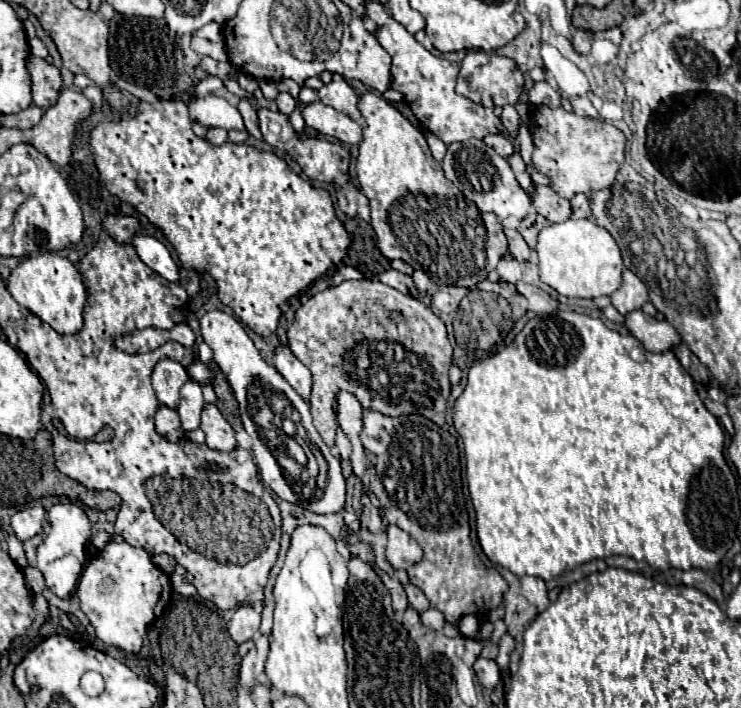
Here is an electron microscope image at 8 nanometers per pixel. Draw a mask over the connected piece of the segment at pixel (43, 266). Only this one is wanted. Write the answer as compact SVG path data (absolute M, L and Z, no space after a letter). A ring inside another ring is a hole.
M33 254L23 260L7 278L7 290L17 304L31 310L59 334L73 334L83 326L83 304L87 290L73 262L59 254Z

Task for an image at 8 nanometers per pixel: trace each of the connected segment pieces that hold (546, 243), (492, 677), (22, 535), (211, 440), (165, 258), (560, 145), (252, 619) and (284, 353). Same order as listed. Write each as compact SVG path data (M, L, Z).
M565 220L541 230L537 238L539 276L545 284L567 298L609 296L621 286L623 260L615 238L591 220Z
M477 658L475 666L473 666L477 680L481 682L481 686L485 686L487 690L493 690L501 678L499 668L495 664L495 660L487 660L487 658Z
M31 506L31 508L25 508L25 510L19 510L11 516L11 528L15 532L15 536L25 542L29 540L31 536L39 534L41 532L41 526L43 526L43 520L45 520L45 510L43 506Z
M205 406L203 414L201 414L201 430L205 432L205 444L211 450L231 452L237 448L235 430L221 416L217 406Z
M135 234L131 238L131 244L137 252L137 256L155 272L159 272L165 280L171 280L171 282L177 282L179 280L179 270L177 270L177 264L173 262L169 250L157 240L157 238L151 238L151 236L145 236L145 234Z
M535 106L531 114L531 138L533 138L533 164L551 178L551 188L563 198L575 194L593 194L615 184L615 176L625 162L625 134L609 122L577 116L563 108Z
M241 606L229 620L227 630L231 638L237 642L237 646L241 646L243 642L253 640L255 632L259 630L259 624L261 624L261 614L251 606Z
M279 344L275 348L271 362L279 370L279 374L297 390L297 394L303 396L303 400L309 400L311 372L293 356L293 352L287 344Z

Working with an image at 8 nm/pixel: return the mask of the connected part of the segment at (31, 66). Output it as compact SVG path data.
M35 56L27 58L27 70L31 76L33 104L47 110L57 100L57 94L61 88L61 74L55 66L51 66L43 58L35 58Z

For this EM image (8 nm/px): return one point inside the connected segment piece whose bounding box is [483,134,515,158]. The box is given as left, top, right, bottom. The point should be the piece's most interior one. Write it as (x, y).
(499, 143)

